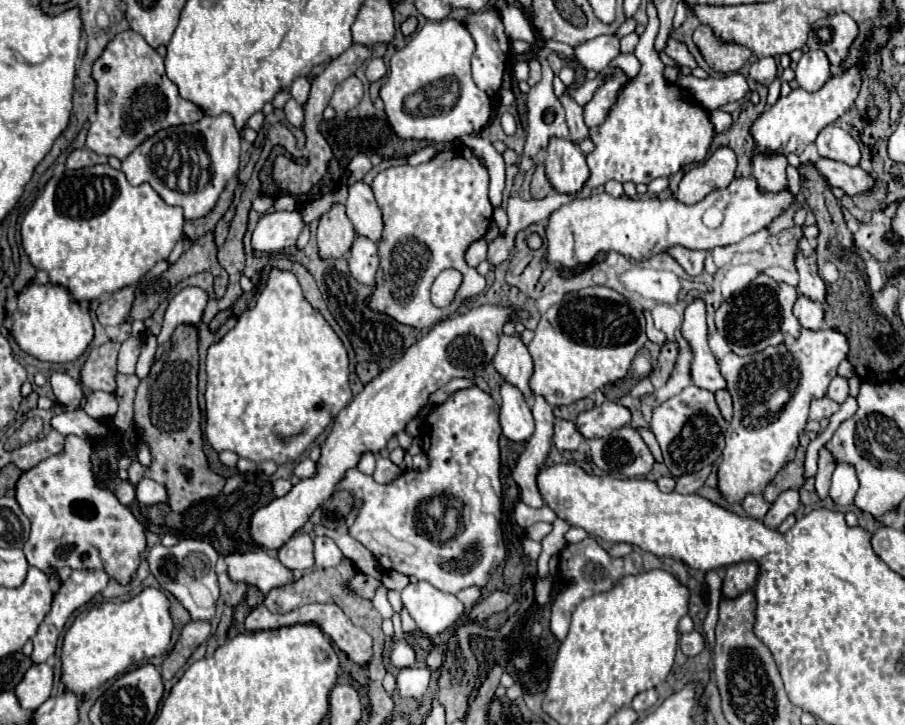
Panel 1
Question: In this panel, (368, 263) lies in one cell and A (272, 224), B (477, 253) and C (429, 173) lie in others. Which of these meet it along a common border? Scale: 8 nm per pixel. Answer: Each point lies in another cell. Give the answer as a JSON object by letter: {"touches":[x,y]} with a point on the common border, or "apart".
{"A":"apart","B":"apart","C":{"touches":[379,264]}}

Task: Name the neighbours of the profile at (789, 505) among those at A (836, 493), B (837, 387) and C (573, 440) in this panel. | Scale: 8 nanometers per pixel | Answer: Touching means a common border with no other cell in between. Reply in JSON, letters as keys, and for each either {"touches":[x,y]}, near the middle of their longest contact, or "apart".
{"A":"apart","B":"apart","C":"apart"}

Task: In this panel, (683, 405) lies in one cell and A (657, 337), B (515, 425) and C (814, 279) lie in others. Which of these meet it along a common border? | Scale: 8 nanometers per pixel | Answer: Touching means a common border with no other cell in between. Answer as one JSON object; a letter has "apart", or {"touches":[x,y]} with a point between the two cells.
{"A":"apart","B":"apart","C":"apart"}

